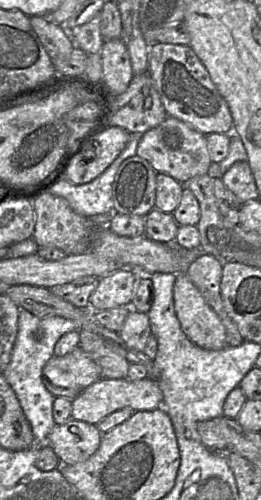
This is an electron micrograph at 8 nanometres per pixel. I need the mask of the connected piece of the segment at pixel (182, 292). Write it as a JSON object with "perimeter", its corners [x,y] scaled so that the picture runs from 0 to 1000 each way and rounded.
{"perimeter":[[[713,546],[674,548],[667,614],[709,670],[759,694],[847,700],[874,692],[858,650]]]}

